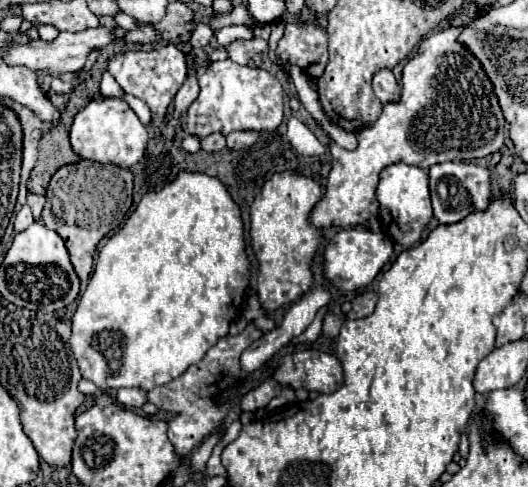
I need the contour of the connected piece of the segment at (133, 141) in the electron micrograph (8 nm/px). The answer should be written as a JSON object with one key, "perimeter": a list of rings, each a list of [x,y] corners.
{"perimeter":[[[106,98],[102,102],[90,102],[84,110],[80,110],[70,128],[70,144],[74,152],[82,158],[102,162],[102,164],[116,164],[122,168],[130,168],[138,160],[142,160],[148,144],[148,132],[126,104],[120,98]]]}

